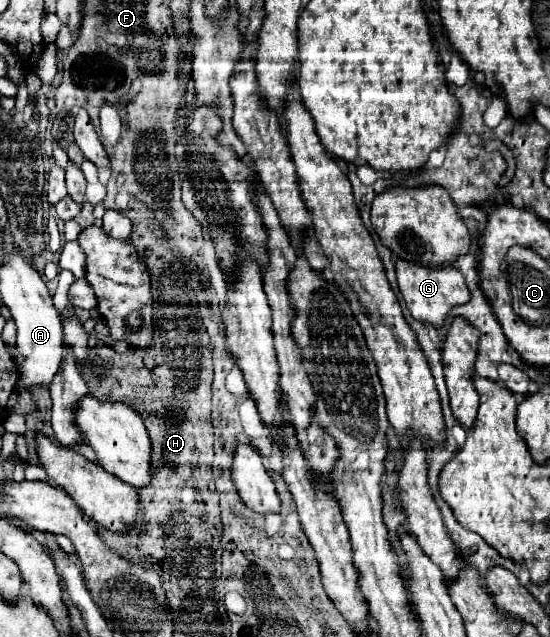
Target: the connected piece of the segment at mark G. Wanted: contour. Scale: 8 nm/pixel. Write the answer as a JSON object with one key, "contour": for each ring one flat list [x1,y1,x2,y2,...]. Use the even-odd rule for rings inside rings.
{"contour":[[396,259,396,277,398,277,398,289,406,301,408,311,418,321,430,323,434,327,440,327,450,311,450,307,458,303,466,303,470,299,470,291,464,283,464,275,454,265,440,265,440,267,426,267,420,263,410,263,404,259]]}

